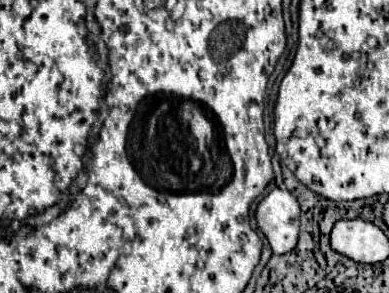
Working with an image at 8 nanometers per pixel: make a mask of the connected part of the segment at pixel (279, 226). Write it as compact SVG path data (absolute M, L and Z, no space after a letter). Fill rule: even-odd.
M282 188L268 192L256 208L256 224L270 242L274 254L288 254L296 248L300 228L300 206Z

